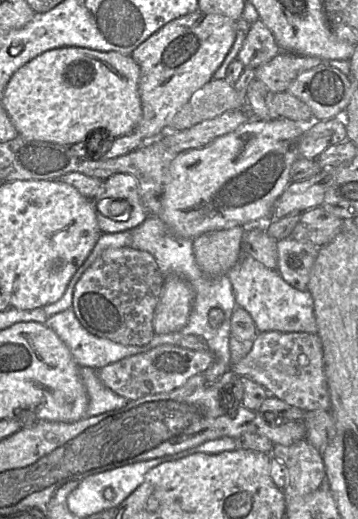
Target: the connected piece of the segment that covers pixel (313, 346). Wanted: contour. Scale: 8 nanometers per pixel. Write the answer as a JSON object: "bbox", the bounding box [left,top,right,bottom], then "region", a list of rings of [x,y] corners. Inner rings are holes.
{"bbox":[229,332,331,412],"region":[[[258,332],[250,352],[229,369],[239,377],[248,377],[264,387],[270,396],[305,412],[329,411],[331,406],[324,371],[323,348],[317,334],[306,332]]]}

